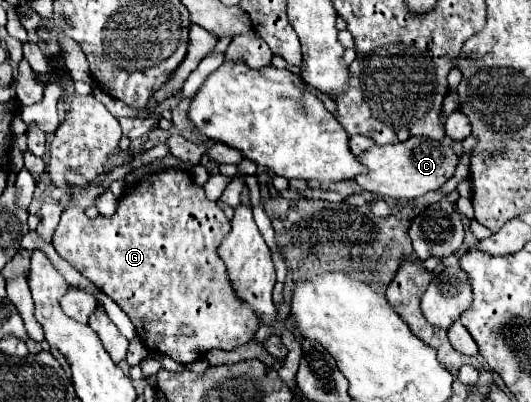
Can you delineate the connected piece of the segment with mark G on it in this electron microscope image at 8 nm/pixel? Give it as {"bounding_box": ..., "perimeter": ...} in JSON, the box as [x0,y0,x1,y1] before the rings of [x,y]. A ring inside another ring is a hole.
{"bounding_box":[51,167,259,365],"perimeter":[[[161,167],[159,171],[141,177],[133,187],[127,185],[127,189],[125,189],[123,195],[119,197],[119,205],[117,205],[117,209],[115,209],[115,213],[113,213],[111,217],[97,215],[95,219],[89,219],[81,207],[67,207],[67,209],[63,211],[63,215],[61,215],[61,221],[59,221],[59,225],[57,225],[57,229],[55,229],[55,233],[53,233],[53,241],[51,241],[51,243],[53,243],[55,251],[57,251],[71,267],[75,267],[83,277],[87,277],[91,283],[95,283],[105,295],[109,295],[109,297],[127,313],[127,317],[131,319],[131,323],[133,323],[135,329],[137,329],[137,337],[145,343],[145,347],[147,347],[151,353],[169,355],[169,357],[173,357],[177,363],[185,363],[185,365],[187,365],[187,363],[191,363],[191,361],[197,361],[197,359],[205,357],[203,353],[207,353],[207,351],[213,349],[213,347],[225,349],[225,351],[231,351],[231,349],[235,349],[235,347],[241,347],[241,345],[249,343],[249,341],[253,339],[255,331],[259,329],[259,317],[257,317],[255,313],[251,313],[251,309],[249,309],[247,305],[243,305],[243,303],[235,297],[235,291],[231,289],[231,285],[229,285],[229,281],[227,281],[225,265],[223,265],[223,261],[219,261],[219,255],[217,255],[217,249],[219,249],[223,237],[227,237],[229,231],[231,231],[231,223],[229,223],[229,219],[225,217],[225,213],[217,207],[217,203],[213,203],[213,201],[209,201],[209,199],[205,197],[203,187],[195,185],[193,177],[191,177],[185,169],[179,169],[179,167]],[[183,323],[189,325],[189,327],[195,331],[195,335],[191,335],[191,337],[181,335],[179,327],[181,327]]]}

